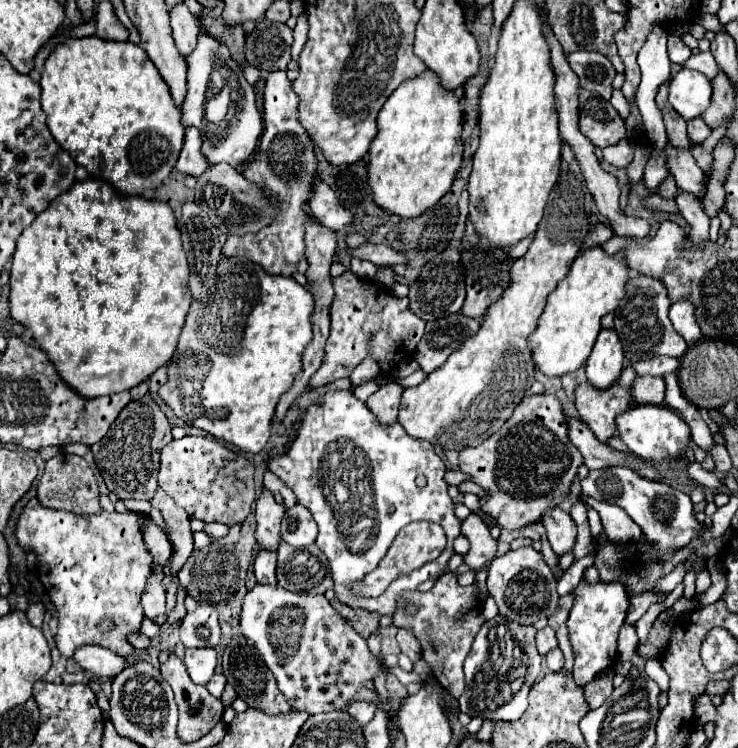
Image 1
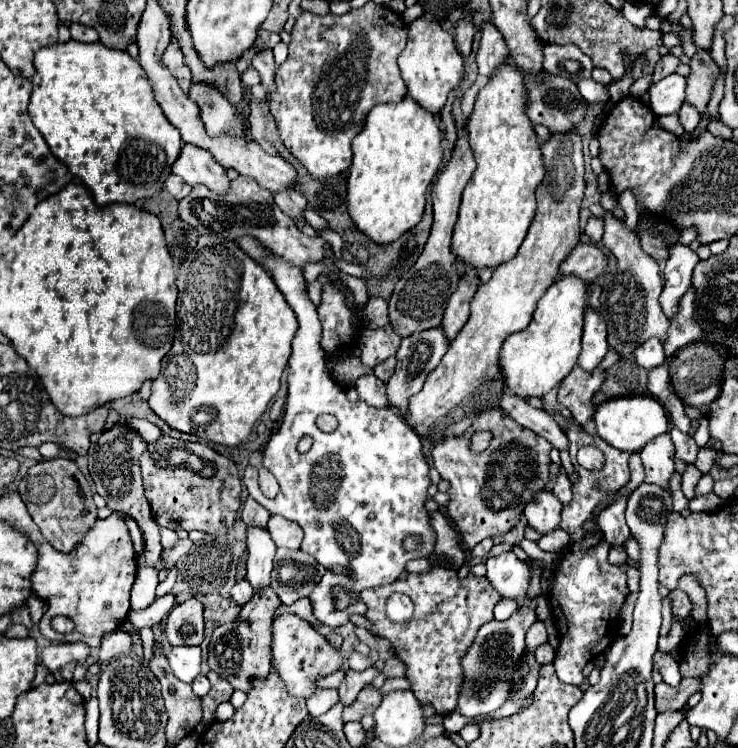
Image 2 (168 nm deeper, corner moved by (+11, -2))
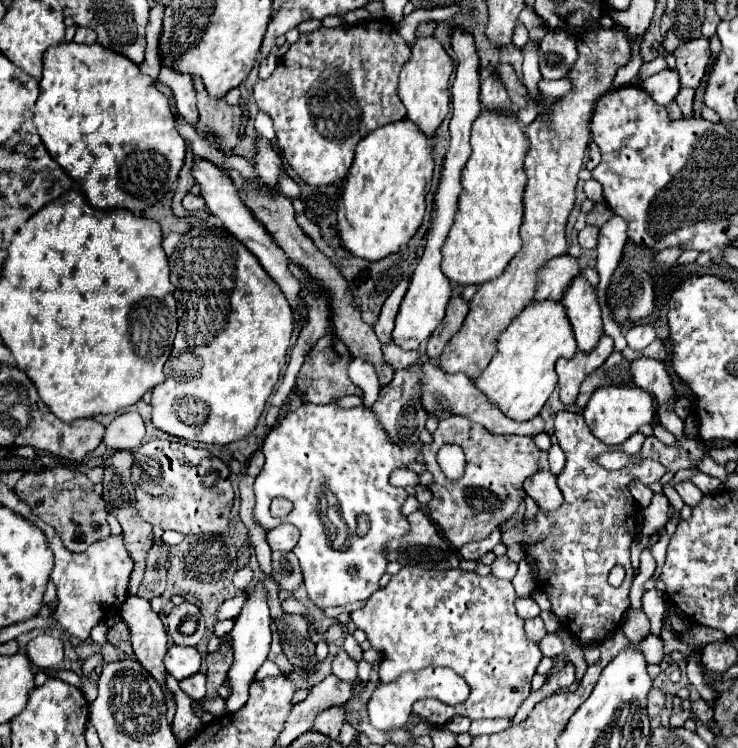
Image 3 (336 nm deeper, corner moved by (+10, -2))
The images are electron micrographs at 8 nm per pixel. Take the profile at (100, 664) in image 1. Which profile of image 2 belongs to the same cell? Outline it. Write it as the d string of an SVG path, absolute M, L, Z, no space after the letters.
M69 642L49 644L41 652L41 662L49 668L49 672L55 672L55 670L63 668L65 664L69 664L73 660L83 662L89 656L89 650L91 648L87 644L83 644L83 642L75 642L75 644L69 644Z

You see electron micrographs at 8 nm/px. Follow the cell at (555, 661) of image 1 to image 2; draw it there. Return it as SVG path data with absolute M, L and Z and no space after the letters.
M541 644L535 650L535 660L537 660L537 664L549 664L553 660L553 654L555 654L555 650L549 644Z

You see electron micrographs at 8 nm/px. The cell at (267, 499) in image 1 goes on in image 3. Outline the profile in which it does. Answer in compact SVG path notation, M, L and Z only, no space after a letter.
M258 580L254 590L248 592L246 602L236 618L236 624L230 632L232 636L232 648L234 648L234 664L228 670L225 684L230 685L230 698L226 700L226 712L234 714L236 710L240 710L246 700L249 698L249 688L254 680L256 670L262 666L262 662L266 660L268 652L270 652L270 640L272 640L272 632L270 632L270 612L268 612L268 602L266 602L266 584L264 580Z

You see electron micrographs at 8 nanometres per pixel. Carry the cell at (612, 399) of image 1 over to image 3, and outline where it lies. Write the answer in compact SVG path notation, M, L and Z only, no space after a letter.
M602 336L598 346L592 352L576 352L574 358L570 360L560 360L558 362L558 388L560 388L560 400L566 406L572 406L576 402L580 384L584 378L596 368L604 364L604 360L612 354L614 350L614 340L610 336Z

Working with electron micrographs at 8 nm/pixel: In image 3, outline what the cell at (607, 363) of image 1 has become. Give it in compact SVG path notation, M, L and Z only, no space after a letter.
M578 276L568 288L566 298L562 298L562 304L566 304L578 350L590 352L604 334L602 310L598 304L596 290L588 284L584 276Z

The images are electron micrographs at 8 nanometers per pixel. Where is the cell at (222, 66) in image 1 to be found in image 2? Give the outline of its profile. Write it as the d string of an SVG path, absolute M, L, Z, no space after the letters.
M193 84L189 98L201 108L201 118L211 136L243 134L241 116L237 116L233 104L229 104L229 100L225 100L225 96L221 96L213 86Z

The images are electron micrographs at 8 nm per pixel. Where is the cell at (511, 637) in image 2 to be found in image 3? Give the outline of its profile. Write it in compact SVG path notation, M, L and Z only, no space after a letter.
M518 598L516 600L516 610L518 610L518 616L524 618L524 620L536 618L540 614L540 608L532 598Z

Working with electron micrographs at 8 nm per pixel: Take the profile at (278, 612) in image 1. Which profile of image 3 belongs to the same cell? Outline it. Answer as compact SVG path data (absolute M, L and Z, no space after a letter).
M246 566L234 574L234 586L240 590L246 590L246 586L252 582L252 570Z

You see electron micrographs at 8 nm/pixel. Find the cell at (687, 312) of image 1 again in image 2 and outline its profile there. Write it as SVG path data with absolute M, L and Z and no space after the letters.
M671 246L671 256L665 266L665 288L659 300L667 318L671 318L677 312L677 302L687 292L697 262L699 258L689 246Z

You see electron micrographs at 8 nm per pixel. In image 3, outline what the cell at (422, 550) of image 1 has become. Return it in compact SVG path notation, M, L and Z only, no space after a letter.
M404 566L396 576L392 576L392 580L390 580L382 590L376 590L376 592L366 600L364 608L352 612L352 622L354 622L360 630L366 632L366 636L368 636L372 648L376 648L378 652L382 652L382 664L380 664L380 680L382 680L382 682L394 682L394 680L398 680L404 672L420 672L420 670L424 670L424 668L428 668L428 666L434 666L434 668L438 668L438 666L448 666L448 668L452 668L456 674L460 674L460 676L466 680L466 684L470 686L470 696L468 696L466 702L456 704L456 706L448 706L448 704L444 704L444 702L440 702L440 700L432 700L432 698L418 700L418 702L414 704L414 712L416 712L420 718L424 718L424 720L428 720L430 724L436 724L436 726L446 724L446 722L448 722L450 718L454 718L454 716L468 716L470 720L478 720L478 718L506 718L506 716L514 716L516 710L518 710L518 706L528 698L528 694L530 694L530 682L532 682L536 664L542 660L542 652L540 652L538 644L530 642L530 640L526 638L526 634L524 634L524 620L516 614L514 600L516 600L516 594L514 594L512 582L510 582L510 580L500 580L500 578L496 578L496 576L492 576L492 574L480 576L480 574L476 574L476 572L464 572L464 570L460 570L460 568L456 568L456 570L422 570L422 568L416 568L416 566Z

